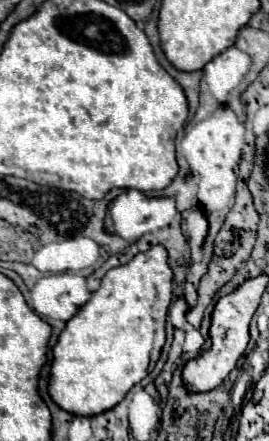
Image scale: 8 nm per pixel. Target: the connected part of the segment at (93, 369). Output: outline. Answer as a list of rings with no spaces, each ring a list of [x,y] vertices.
[[[164,246],[136,254],[128,264],[112,268],[92,298],[66,322],[52,348],[48,392],[74,416],[98,416],[114,408],[128,390],[148,376],[164,346],[166,310],[172,300],[172,270]]]

